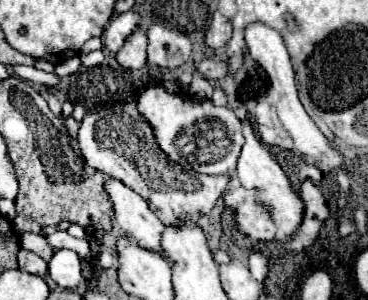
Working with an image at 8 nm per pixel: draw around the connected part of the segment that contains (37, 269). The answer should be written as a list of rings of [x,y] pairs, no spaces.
[[[21,248],[19,250],[19,256],[17,256],[17,262],[19,262],[19,268],[25,270],[25,272],[31,272],[31,274],[37,274],[37,276],[43,276],[47,272],[47,264],[43,258],[39,258],[37,254]]]

